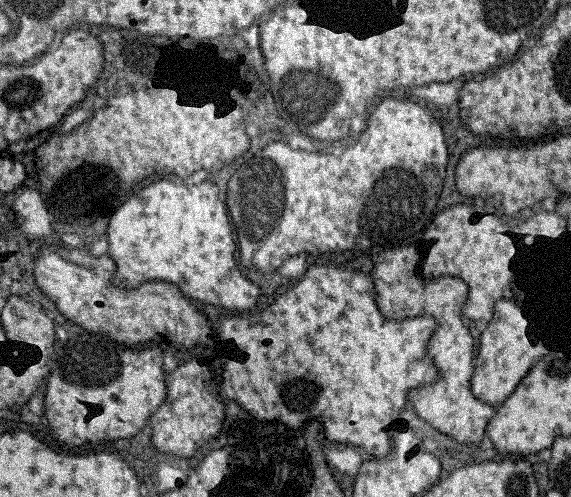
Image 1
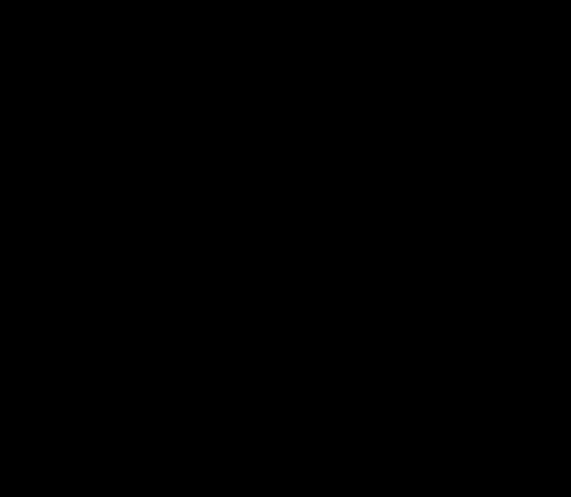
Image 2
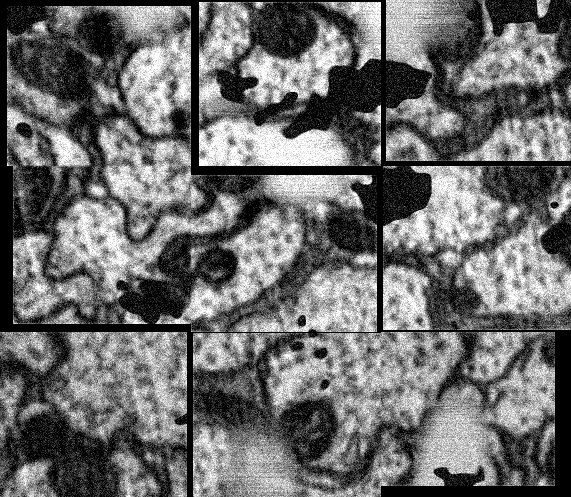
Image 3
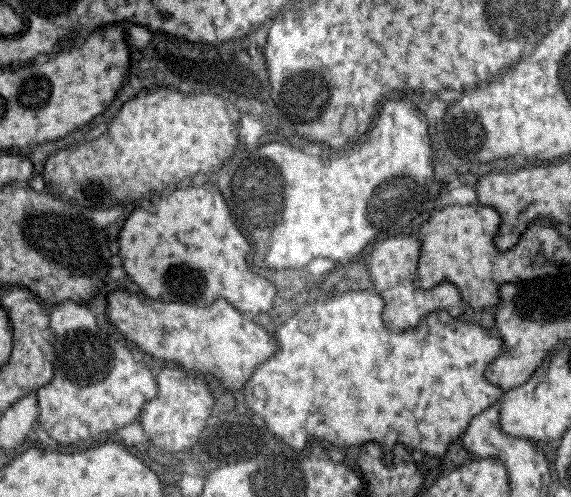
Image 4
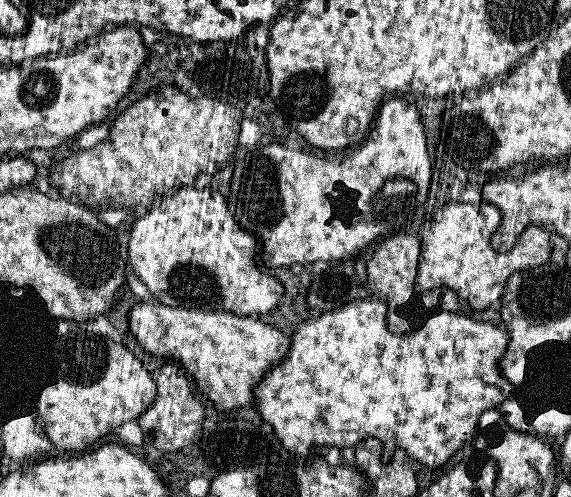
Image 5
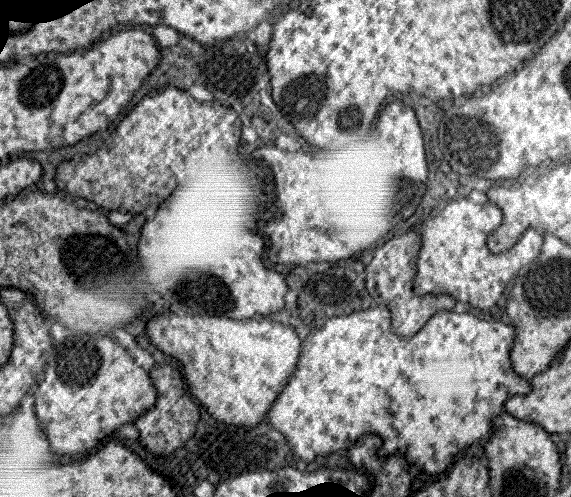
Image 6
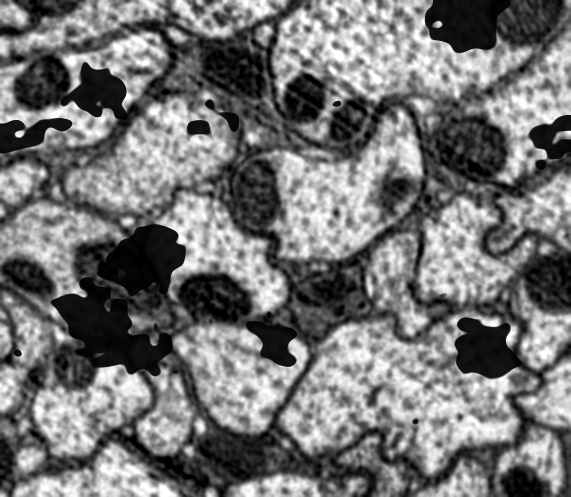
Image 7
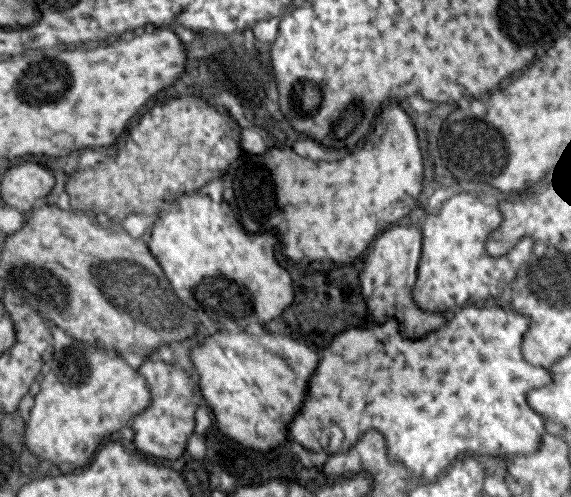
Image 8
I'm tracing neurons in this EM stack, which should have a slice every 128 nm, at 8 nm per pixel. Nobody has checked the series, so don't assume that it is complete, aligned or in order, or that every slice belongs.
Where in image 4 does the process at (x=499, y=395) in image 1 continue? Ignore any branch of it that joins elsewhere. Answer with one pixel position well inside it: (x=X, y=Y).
(x=527, y=342)

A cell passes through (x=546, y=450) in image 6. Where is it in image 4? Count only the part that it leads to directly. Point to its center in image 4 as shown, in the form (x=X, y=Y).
(x=528, y=467)

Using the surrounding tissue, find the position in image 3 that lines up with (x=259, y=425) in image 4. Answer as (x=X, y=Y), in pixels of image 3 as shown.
(x=65, y=425)

